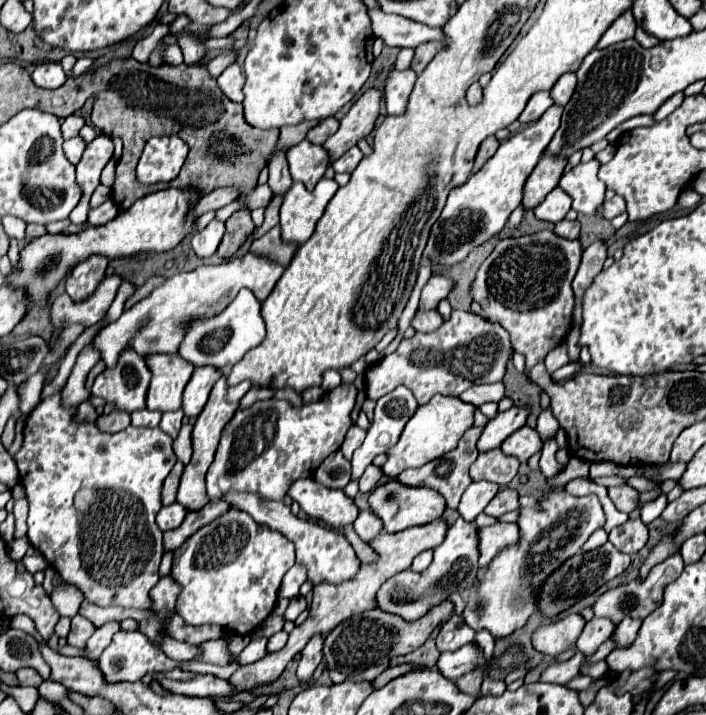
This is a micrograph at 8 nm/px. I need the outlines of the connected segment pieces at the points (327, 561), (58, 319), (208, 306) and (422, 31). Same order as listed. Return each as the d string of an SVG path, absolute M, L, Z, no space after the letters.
M230 492L226 496L222 496L232 508L244 510L248 512L258 524L266 524L272 530L282 532L288 540L294 542L296 546L296 562L300 566L306 568L308 572L308 580L312 582L312 586L318 586L322 582L328 584L342 584L350 578L354 578L358 574L360 568L360 560L352 548L352 544L346 540L346 536L342 532L334 532L330 528L324 528L316 522L310 520L300 520L298 516L294 516L290 512L290 506L276 502L276 500L264 500L256 494L240 494L240 492Z
M120 274L108 276L98 286L98 290L82 302L74 302L68 294L58 296L52 302L52 312L50 312L52 324L54 326L62 326L62 324L70 326L74 322L82 322L84 326L92 326L92 324L100 322L104 318L104 314L108 312L114 296L116 296L120 282L122 282Z
M250 252L242 258L232 258L218 266L200 266L192 272L178 272L160 288L156 288L150 296L142 298L130 310L126 310L116 322L102 328L94 336L92 348L100 352L100 360L106 368L114 368L118 356L126 348L132 348L140 356L176 354L182 336L186 336L194 320L208 320L220 314L242 288L250 288L258 296L258 300L264 302L278 278L282 276L282 272L282 266L274 264L264 256L254 256Z
M370 8L370 18L372 18L374 34L380 36L388 46L416 48L418 44L424 44L430 40L440 40L440 42L446 40L446 34L442 32L442 28L416 24L414 20L406 20L398 14L386 14L378 8Z

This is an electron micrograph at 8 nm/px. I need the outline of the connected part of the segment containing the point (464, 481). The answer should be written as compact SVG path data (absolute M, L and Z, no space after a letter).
M472 426L470 430L464 432L464 436L460 438L458 446L456 446L452 452L448 452L448 454L444 454L444 456L440 456L440 458L436 458L436 460L432 460L432 462L428 462L428 464L424 464L422 468L404 470L404 472L398 476L398 480L400 480L402 484L408 484L408 486L426 486L426 488L432 488L432 490L436 490L436 492L440 492L440 494L444 496L448 508L458 508L460 496L462 496L464 490L472 484L468 470L470 470L470 464L472 464L472 462L476 460L476 456L478 456L476 440L478 440L480 432L482 432L482 428Z

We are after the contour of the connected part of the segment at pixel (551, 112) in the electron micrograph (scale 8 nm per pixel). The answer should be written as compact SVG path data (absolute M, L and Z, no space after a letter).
M552 104L540 116L540 120L526 126L524 130L510 136L508 140L504 140L500 148L496 150L496 154L476 174L472 174L466 184L450 190L448 202L440 218L434 222L426 250L424 250L424 258L430 260L430 264L434 266L460 264L476 246L484 244L486 240L490 240L504 228L512 210L520 206L522 186L528 174L538 164L554 132L558 130L560 116L562 116L562 106Z

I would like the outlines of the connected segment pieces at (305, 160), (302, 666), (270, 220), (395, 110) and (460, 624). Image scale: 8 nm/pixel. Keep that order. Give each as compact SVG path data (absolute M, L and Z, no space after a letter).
M302 140L288 152L288 164L292 180L302 182L306 188L312 190L318 184L318 180L326 174L330 166L330 154L324 146Z
M312 636L312 640L300 652L302 658L300 658L296 674L298 674L298 680L302 684L308 684L312 680L312 674L314 674L314 670L318 668L320 660L322 660L322 644L324 644L322 636Z
M282 194L282 196L274 196L274 198L272 198L272 202L270 202L270 204L268 204L268 208L266 208L264 224L256 230L254 238L258 238L258 236L266 234L268 230L272 230L272 228L278 224L278 210L280 210L280 206L282 206L282 200L284 200L284 194Z
M412 68L402 72L392 72L386 80L386 108L388 114L402 114L406 112L406 104L410 92L416 82L416 72Z
M452 616L448 622L440 626L436 646L440 652L446 652L446 650L458 650L472 640L474 640L474 630L470 630L470 626L460 616Z

